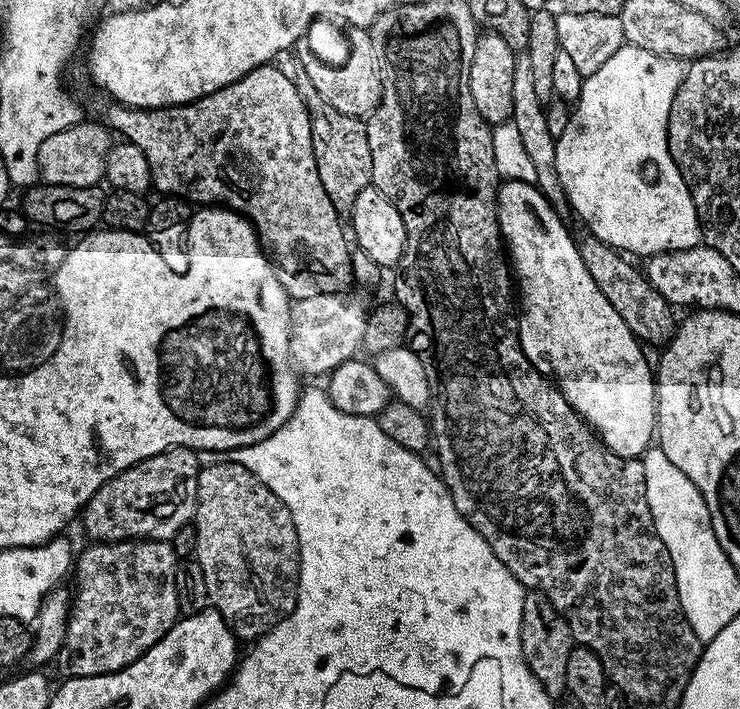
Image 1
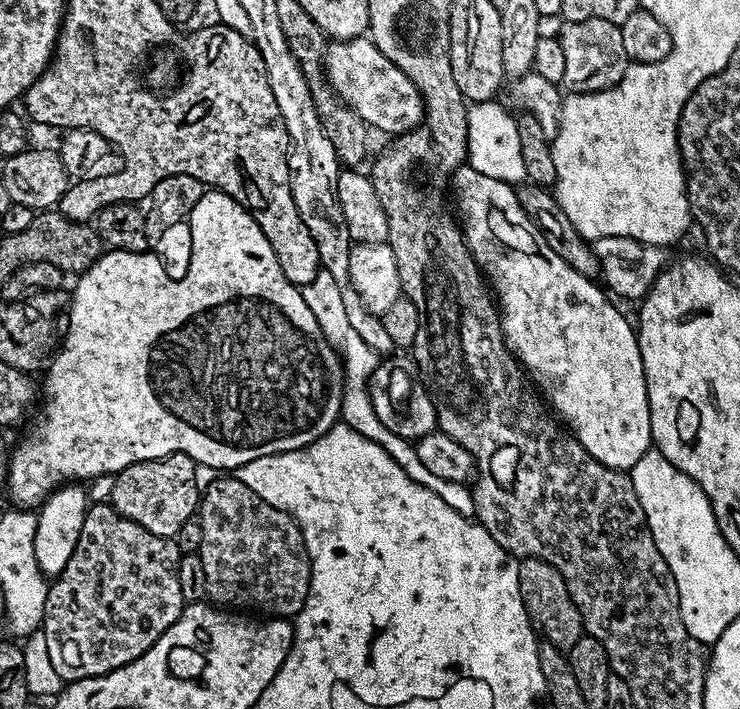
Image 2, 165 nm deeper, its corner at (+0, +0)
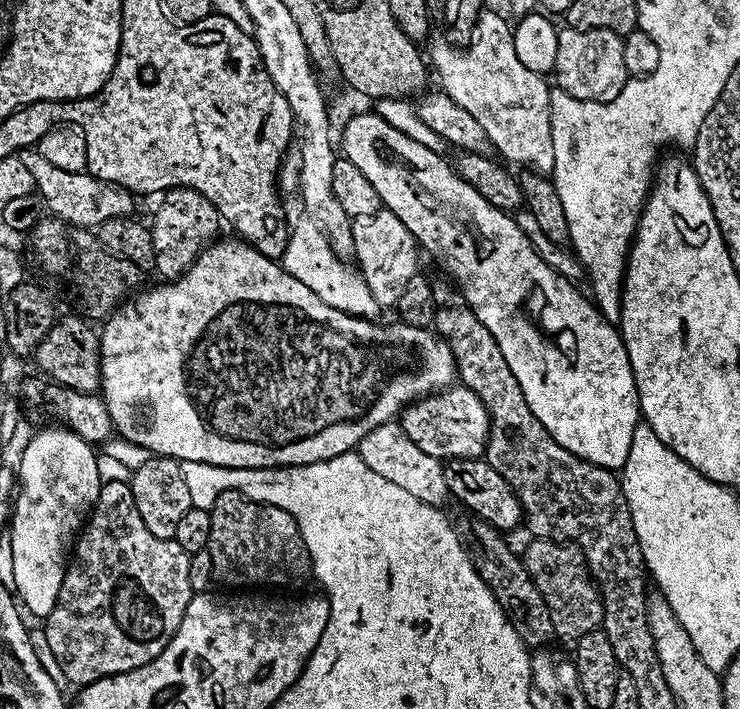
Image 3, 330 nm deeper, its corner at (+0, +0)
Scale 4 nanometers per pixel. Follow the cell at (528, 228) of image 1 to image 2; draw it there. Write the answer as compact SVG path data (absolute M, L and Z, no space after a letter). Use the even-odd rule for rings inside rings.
M462 166L456 171L456 175L452 177L450 188L451 191L456 191L454 208L458 213L459 223L464 229L464 240L468 243L468 248L472 251L473 258L476 259L476 265L481 272L486 274L487 279L490 281L490 288L494 293L494 299L500 313L500 325L504 327L505 342L512 349L516 359L530 373L535 387L546 397L551 411L567 425L571 435L576 437L576 441L589 452L592 459L597 460L602 466L631 470L638 462L638 458L642 458L642 454L646 454L653 447L644 363L642 362L640 347L636 341L635 327L631 323L628 325L627 318L604 297L604 294L606 295L605 289L599 283L596 285L596 282L593 282L589 277L578 274L578 270L574 270L565 260L558 258L558 254L554 254L554 250L550 250L550 246L546 246L546 238L540 233L540 227L536 225L534 220L529 218L526 210L522 210L522 206L516 197L516 188L513 185L507 184L506 181L490 178L489 175L480 174L472 167Z

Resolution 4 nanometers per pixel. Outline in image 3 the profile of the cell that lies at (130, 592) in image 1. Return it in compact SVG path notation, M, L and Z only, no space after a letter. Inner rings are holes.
M103 482L96 504L74 545L64 573L56 608L43 621L44 640L60 667L59 675L75 686L93 684L114 674L129 672L149 664L174 638L186 606L194 595L190 586L190 553L175 538L154 538L138 514L129 482Z

